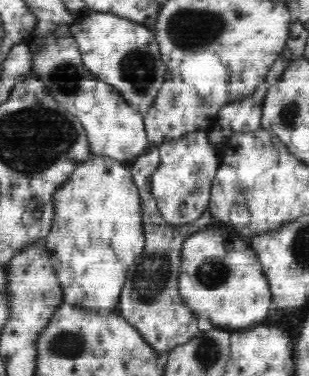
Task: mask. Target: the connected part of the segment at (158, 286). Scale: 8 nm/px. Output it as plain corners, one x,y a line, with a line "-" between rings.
157,147
138,155
130,163
135,186
140,195
142,207
145,247
135,263
129,267
126,283
118,299
117,311
131,326
137,328
143,340
155,348
162,356
167,356
175,346
187,343
200,333
197,328
197,317
191,308
183,302
179,292
179,271
184,242
195,233
206,230
213,222
209,211
205,211
198,222
193,225
175,226
165,222
157,202
152,194
151,179
153,172
161,161

